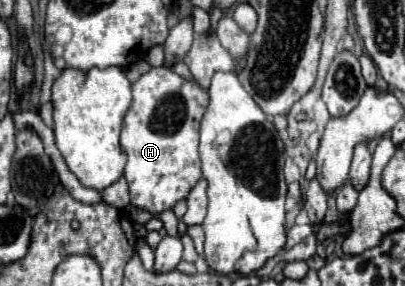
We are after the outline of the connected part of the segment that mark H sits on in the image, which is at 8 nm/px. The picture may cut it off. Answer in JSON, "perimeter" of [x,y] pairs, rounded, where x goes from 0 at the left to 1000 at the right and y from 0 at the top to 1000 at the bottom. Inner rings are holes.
{"perimeter":[[[398,227],[373,234],[328,290],[328,360],[304,416],[299,451],[299,514],[314,535],[309,626],[319,640],[323,710],[368,745],[398,745],[427,731],[437,703],[462,696],[467,668],[496,626],[496,570],[491,570],[491,423],[516,367],[516,325],[481,276],[457,276],[437,262],[427,241]]]}

